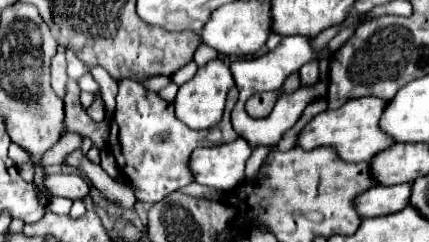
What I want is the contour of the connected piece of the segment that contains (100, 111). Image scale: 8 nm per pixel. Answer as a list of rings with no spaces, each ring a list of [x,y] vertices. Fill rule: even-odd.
[[[101,93],[95,94],[95,100],[87,109],[87,113],[92,115],[93,121],[99,123],[105,119],[104,104],[102,101]]]

